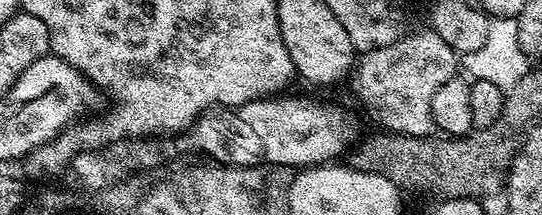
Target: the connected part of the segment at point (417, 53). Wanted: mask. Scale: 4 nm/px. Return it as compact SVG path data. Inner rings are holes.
M429 29L413 31L392 41L392 45L384 45L384 49L365 52L353 68L352 80L363 109L382 126L379 128L383 132L424 137L436 131L432 97L436 97L436 89L444 81L455 78L460 56L440 33Z

